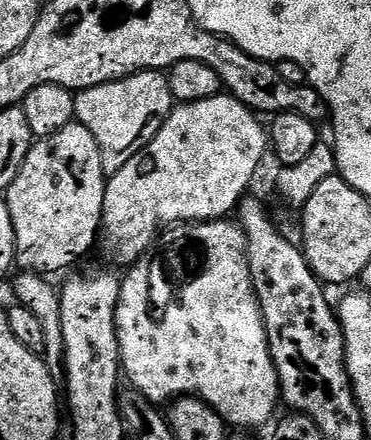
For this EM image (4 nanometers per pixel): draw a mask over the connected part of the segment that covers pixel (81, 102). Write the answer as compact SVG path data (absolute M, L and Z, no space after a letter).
M146 71L132 73L121 81L108 81L105 85L80 90L73 103L73 116L76 124L87 127L87 131L95 137L101 166L115 174L123 163L127 163L127 159L131 159L156 135L174 108L168 76L161 71Z

